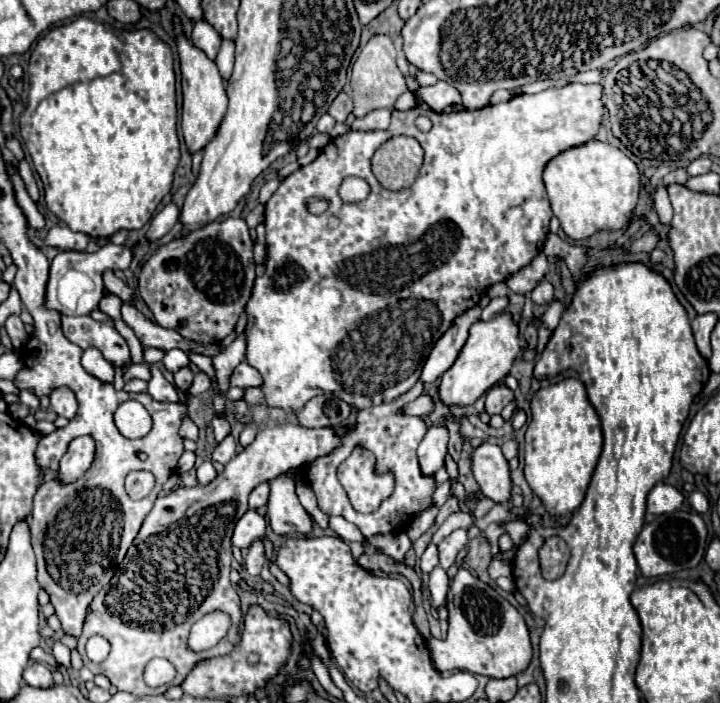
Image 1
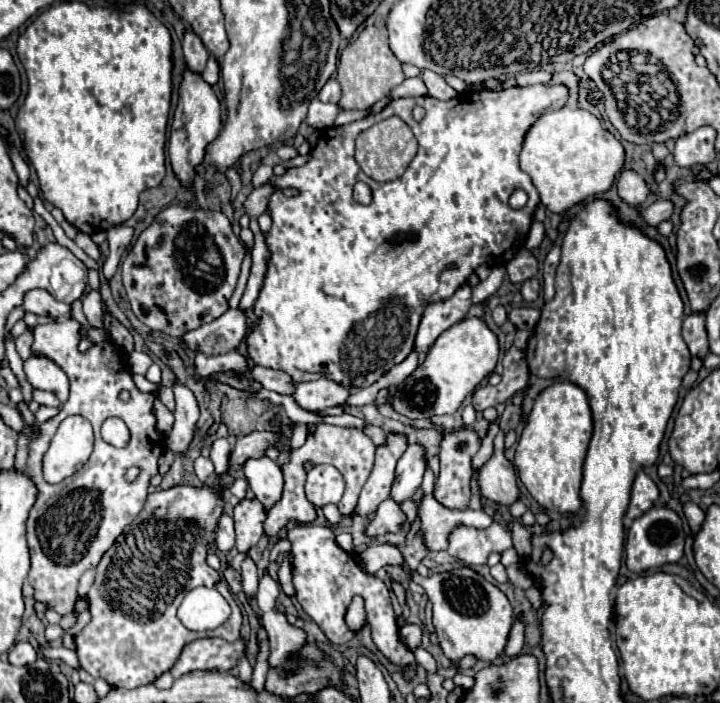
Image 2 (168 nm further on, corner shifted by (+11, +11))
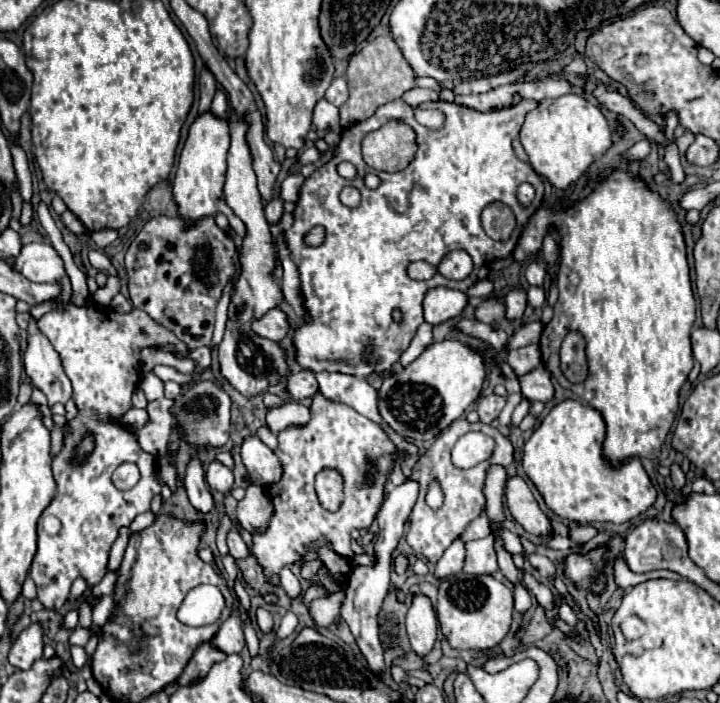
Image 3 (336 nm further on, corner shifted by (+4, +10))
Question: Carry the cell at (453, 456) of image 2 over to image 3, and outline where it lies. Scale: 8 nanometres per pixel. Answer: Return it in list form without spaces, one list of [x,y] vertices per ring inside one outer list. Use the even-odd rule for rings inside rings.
[[[459,418],[453,424],[449,424],[435,438],[435,442],[431,444],[431,448],[423,456],[419,456],[419,460],[413,466],[413,472],[409,476],[409,478],[415,478],[415,482],[419,482],[419,498],[417,498],[417,502],[413,506],[411,516],[409,516],[409,532],[405,536],[407,544],[415,550],[415,554],[423,554],[431,564],[435,564],[443,556],[443,552],[449,548],[449,544],[463,534],[463,530],[469,526],[469,522],[475,520],[485,510],[483,486],[485,486],[485,476],[487,476],[489,466],[499,464],[499,466],[505,466],[507,468],[511,462],[513,462],[513,446],[511,446],[509,438],[503,436],[497,428],[487,426],[483,422],[469,424],[465,418]],[[471,430],[477,430],[477,432],[483,432],[483,434],[495,434],[497,446],[495,446],[495,454],[487,462],[481,462],[479,466],[469,468],[469,470],[461,470],[461,468],[455,468],[451,464],[451,448],[457,442],[459,436],[463,436],[463,434],[467,434]],[[431,480],[439,480],[441,482],[441,488],[443,488],[443,494],[445,494],[445,502],[443,502],[443,506],[439,510],[431,510],[425,504],[427,484]]]

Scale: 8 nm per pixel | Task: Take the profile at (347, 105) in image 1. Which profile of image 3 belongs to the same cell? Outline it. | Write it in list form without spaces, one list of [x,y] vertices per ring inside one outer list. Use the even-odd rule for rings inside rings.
[[[335,78],[333,82],[331,82],[331,86],[329,86],[329,90],[327,90],[327,94],[325,94],[325,98],[331,102],[331,104],[335,104],[335,106],[341,106],[345,100],[347,100],[347,80],[345,78]]]

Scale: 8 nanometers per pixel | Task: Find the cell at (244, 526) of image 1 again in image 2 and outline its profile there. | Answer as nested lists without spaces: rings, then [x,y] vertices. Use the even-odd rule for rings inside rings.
[[[224,513],[220,517],[220,523],[218,523],[218,529],[216,529],[216,547],[222,551],[222,553],[228,553],[232,547],[234,547],[234,519],[232,515]]]

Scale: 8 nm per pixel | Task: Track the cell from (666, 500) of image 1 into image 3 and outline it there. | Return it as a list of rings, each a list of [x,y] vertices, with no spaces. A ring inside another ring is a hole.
[[[565,400],[543,418],[539,428],[525,442],[523,470],[543,496],[547,508],[559,518],[577,524],[597,520],[623,524],[653,506],[657,492],[639,458],[627,458],[619,466],[613,466],[603,456],[603,440],[603,416],[579,400]]]

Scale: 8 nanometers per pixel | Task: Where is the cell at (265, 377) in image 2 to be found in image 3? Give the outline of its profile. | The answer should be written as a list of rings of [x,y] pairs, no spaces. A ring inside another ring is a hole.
[[[301,370],[287,378],[287,388],[289,388],[289,394],[293,400],[301,400],[301,398],[311,398],[319,390],[319,384],[317,384],[313,372]]]

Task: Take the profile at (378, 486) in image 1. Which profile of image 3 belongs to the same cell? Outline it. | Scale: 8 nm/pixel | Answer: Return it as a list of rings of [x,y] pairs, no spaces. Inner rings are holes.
[[[323,394],[311,398],[311,420],[303,426],[289,426],[279,432],[279,446],[275,454],[283,466],[279,482],[265,486],[275,506],[271,522],[265,532],[253,534],[251,554],[263,568],[271,586],[279,586],[279,572],[305,558],[315,542],[327,540],[331,548],[343,556],[353,558],[349,546],[353,530],[369,530],[377,518],[379,506],[385,502],[385,482],[393,472],[397,446],[377,422],[357,414],[341,402],[331,402]],[[321,470],[337,470],[343,478],[343,502],[337,512],[323,514],[323,506],[315,492],[315,474]]]

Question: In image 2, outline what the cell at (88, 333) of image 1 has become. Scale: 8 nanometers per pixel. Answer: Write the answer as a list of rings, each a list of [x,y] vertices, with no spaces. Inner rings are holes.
[[[32,289],[24,297],[24,311],[36,313],[36,315],[50,315],[54,319],[66,317],[70,319],[72,315],[72,305],[66,305],[62,301],[56,301],[48,291],[44,289]]]

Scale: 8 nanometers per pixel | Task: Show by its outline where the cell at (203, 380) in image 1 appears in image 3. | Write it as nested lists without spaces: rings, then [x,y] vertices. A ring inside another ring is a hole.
[[[235,110],[229,112],[229,132],[231,132],[231,148],[229,148],[229,158],[227,158],[227,180],[223,188],[223,196],[227,206],[233,210],[237,218],[245,224],[245,238],[239,250],[239,276],[235,278],[233,286],[233,296],[229,304],[229,320],[227,320],[227,330],[223,336],[223,342],[217,348],[219,354],[219,364],[221,364],[221,374],[231,382],[235,390],[239,390],[243,396],[257,396],[261,392],[267,392],[271,386],[279,384],[289,376],[289,366],[287,366],[287,356],[285,350],[267,338],[259,338],[251,330],[251,322],[263,318],[263,314],[271,308],[277,308],[283,300],[281,286],[277,284],[273,272],[277,266],[277,254],[275,254],[275,244],[273,236],[269,230],[269,222],[265,220],[263,214],[263,204],[261,204],[261,194],[257,190],[257,176],[253,170],[253,158],[249,152],[247,144],[247,134],[249,124],[245,122],[243,116],[239,116]]]

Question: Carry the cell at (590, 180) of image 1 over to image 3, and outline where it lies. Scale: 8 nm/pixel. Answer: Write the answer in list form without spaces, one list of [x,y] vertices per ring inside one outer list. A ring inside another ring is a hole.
[[[565,94],[553,100],[545,98],[535,110],[527,112],[519,140],[533,170],[543,174],[555,188],[565,190],[585,174],[585,170],[595,162],[595,156],[607,152],[611,146],[611,128],[603,112],[589,100],[583,96]]]

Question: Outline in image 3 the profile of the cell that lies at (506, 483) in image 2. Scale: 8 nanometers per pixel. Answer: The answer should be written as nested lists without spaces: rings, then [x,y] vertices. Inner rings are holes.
[[[517,476],[509,478],[507,486],[505,486],[505,494],[507,494],[509,512],[525,528],[525,532],[541,536],[541,538],[551,536],[551,532],[553,532],[551,520],[547,518],[547,514],[543,514],[537,500],[533,498],[529,486],[521,478],[517,478]]]

